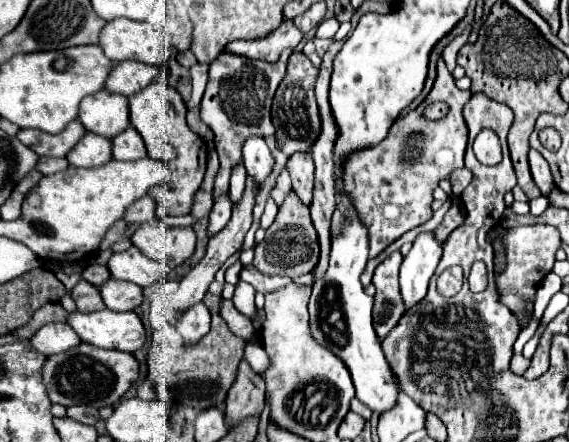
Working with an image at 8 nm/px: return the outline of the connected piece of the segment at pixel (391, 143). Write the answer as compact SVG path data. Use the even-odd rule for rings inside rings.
M439 58L437 78L425 100L415 110L397 118L389 130L389 136L381 144L355 152L353 156L349 156L349 160L345 160L341 184L343 190L355 198L359 216L369 228L369 258L375 258L407 230L427 222L433 216L433 190L439 186L441 180L449 178L453 170L463 168L467 124L461 110L469 98L471 92L463 92L455 86L451 72L445 68L443 58ZM431 102L449 104L447 116L441 120L427 120L423 116L423 110Z

